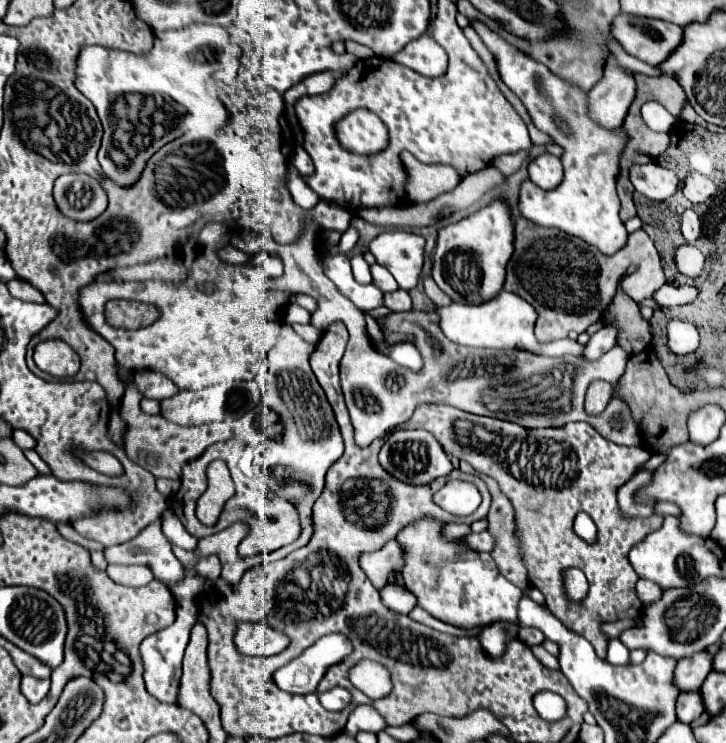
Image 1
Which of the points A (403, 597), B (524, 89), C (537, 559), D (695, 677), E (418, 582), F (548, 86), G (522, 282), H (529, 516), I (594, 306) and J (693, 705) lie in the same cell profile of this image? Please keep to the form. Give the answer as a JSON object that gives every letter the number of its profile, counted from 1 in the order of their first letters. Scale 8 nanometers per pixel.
{"A":1,"B":2,"C":3,"D":4,"E":5,"F":2,"G":6,"H":3,"I":6,"J":7}

